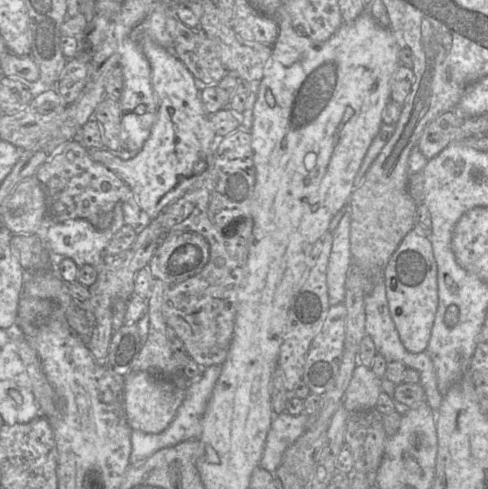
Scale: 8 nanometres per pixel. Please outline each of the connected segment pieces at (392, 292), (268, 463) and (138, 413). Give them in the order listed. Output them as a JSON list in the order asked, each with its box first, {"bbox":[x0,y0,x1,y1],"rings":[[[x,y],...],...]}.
[{"bbox":[383,230,438,353],"rings":[[[410,230],[383,269],[391,318],[403,346],[411,353],[427,349],[438,305],[437,266],[428,237]]]},{"bbox":[259,412,308,472],"rings":[[[287,412],[274,415],[259,464],[261,468],[276,472],[286,449],[307,430],[308,418],[304,413],[297,416]]]},{"bbox":[123,371,188,434],"rings":[[[145,371],[127,374],[124,378],[123,406],[131,429],[154,434],[165,430],[185,397],[188,383],[184,377],[166,379]]]}]

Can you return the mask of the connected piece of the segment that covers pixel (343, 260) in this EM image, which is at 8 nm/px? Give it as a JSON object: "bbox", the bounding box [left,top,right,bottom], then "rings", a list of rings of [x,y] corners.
{"bbox":[326,212,351,305],"rings":[[[346,212],[332,232],[332,247],[326,278],[329,305],[343,303],[345,298],[345,281],[351,264],[350,214]]]}

